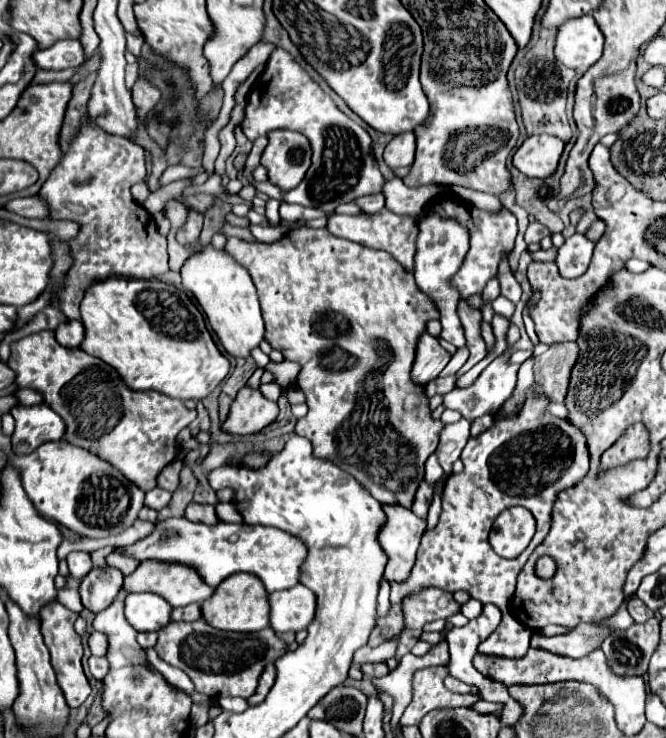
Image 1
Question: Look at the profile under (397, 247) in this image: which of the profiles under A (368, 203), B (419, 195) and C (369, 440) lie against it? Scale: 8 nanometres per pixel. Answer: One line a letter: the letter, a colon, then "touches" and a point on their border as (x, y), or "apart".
A: touches (373, 212)
B: touches (401, 214)
C: touches (371, 248)

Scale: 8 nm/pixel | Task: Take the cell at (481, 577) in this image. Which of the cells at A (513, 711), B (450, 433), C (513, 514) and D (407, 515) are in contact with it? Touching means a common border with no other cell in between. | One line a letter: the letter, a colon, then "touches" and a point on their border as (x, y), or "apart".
A: touches (495, 605)
B: touches (463, 447)
C: touches (530, 539)
D: touches (413, 562)

